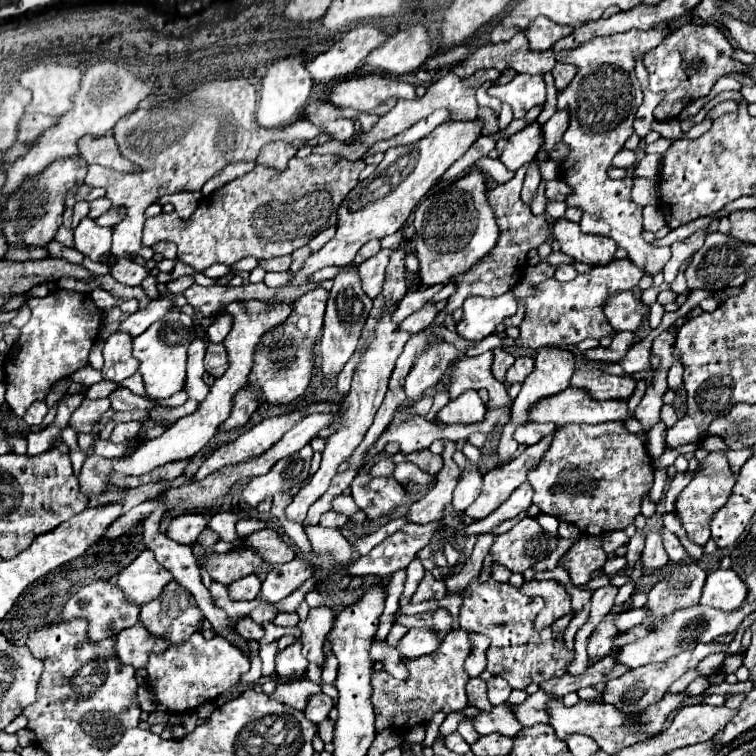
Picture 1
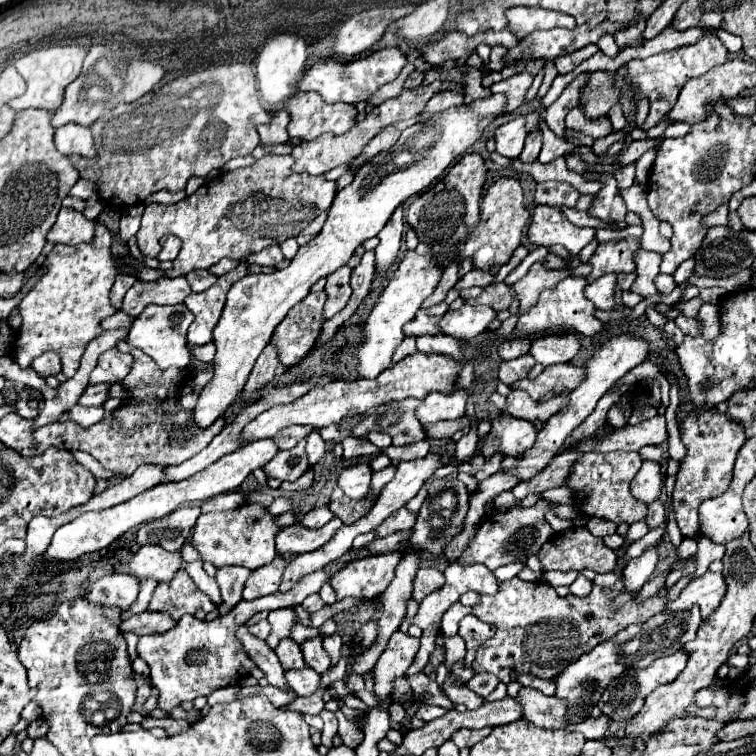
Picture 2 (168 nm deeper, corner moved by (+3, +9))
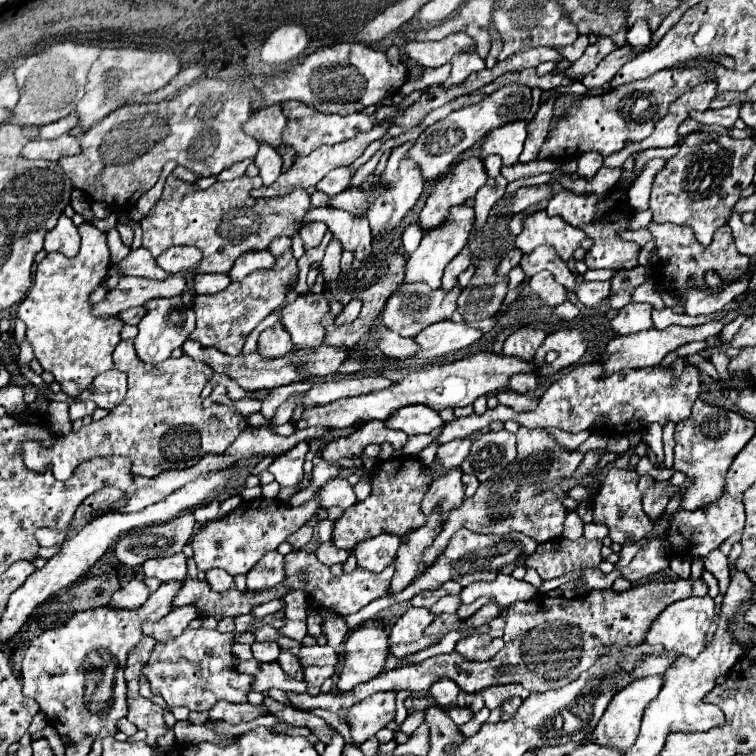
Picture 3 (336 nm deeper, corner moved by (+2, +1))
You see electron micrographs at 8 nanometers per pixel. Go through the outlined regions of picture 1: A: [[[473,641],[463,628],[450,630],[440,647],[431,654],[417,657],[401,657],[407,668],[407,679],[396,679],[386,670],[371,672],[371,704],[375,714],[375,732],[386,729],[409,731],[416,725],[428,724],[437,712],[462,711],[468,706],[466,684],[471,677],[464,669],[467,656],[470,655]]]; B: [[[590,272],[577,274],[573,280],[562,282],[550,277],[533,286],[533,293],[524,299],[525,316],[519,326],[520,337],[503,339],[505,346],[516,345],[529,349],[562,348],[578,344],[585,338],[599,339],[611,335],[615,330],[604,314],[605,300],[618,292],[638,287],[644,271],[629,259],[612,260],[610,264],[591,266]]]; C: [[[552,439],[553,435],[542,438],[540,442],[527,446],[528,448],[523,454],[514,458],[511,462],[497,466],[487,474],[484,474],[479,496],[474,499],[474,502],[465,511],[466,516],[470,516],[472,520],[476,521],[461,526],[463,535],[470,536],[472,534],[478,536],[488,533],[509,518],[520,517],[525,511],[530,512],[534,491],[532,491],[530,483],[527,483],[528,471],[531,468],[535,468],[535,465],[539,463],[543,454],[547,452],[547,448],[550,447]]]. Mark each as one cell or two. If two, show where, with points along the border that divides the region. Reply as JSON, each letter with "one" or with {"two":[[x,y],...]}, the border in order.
{"A":"one","B":"one","C":{"two":[[526,481],[521,483],[489,514],[476,520]]}}

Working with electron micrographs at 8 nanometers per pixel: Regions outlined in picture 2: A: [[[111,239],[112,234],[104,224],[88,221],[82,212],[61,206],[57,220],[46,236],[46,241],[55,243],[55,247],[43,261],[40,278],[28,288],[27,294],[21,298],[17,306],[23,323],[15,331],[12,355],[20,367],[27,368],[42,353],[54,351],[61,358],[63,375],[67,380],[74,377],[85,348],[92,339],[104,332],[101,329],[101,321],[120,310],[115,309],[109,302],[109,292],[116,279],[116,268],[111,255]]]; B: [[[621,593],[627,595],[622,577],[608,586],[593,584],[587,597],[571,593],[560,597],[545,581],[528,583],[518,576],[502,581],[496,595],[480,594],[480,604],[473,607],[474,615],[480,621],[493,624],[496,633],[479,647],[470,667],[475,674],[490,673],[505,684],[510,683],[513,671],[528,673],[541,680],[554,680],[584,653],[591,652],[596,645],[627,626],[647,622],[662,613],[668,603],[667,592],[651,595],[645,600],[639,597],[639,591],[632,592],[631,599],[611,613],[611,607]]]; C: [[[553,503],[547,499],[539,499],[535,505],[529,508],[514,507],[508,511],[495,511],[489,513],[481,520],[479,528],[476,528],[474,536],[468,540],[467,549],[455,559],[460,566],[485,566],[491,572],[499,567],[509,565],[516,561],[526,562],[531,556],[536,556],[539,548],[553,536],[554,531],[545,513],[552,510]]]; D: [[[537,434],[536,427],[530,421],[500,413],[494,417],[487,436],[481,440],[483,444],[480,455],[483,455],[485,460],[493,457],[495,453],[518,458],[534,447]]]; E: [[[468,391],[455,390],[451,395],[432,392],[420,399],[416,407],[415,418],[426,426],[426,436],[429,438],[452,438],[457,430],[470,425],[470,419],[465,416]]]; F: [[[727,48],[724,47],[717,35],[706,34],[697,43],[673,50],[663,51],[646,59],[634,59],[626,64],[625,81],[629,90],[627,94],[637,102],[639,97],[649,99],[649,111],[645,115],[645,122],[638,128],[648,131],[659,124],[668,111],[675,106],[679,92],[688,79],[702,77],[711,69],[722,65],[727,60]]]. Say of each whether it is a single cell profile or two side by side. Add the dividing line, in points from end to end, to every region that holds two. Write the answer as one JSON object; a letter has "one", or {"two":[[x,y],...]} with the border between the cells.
{"A":{"two":[[96,223],[93,227],[93,236],[88,242],[73,245],[55,244]]},"B":"one","C":"one","D":"one","E":{"two":[[464,416],[433,422],[426,426]]},"F":"one"}

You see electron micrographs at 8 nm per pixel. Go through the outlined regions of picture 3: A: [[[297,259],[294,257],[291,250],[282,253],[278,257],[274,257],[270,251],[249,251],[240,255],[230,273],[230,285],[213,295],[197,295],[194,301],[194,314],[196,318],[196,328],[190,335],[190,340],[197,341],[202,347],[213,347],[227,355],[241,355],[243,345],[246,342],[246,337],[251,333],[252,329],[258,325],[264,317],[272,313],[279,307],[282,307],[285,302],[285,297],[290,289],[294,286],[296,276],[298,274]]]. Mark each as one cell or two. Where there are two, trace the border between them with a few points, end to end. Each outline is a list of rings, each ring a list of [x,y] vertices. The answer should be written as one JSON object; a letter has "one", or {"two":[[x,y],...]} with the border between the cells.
{"A":{"two":[[276,257],[272,267],[252,270],[244,278],[231,282]]}}

